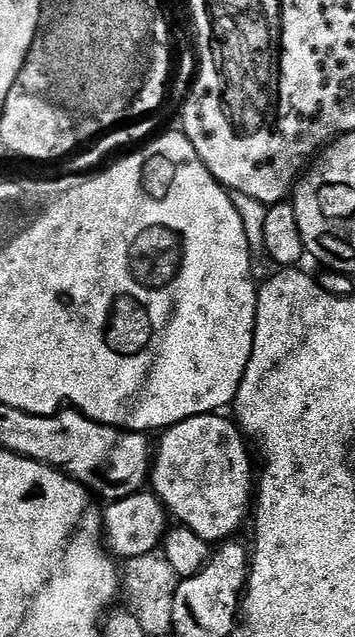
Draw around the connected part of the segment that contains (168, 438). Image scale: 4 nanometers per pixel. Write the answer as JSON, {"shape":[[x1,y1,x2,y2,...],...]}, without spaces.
{"shape":[[215,412,201,414,167,427,157,442,151,463,150,486,153,493,165,503,167,511,181,521,205,542,218,544,227,541,226,510,250,510,254,496,252,462,248,454,247,441,241,427,225,415]]}

